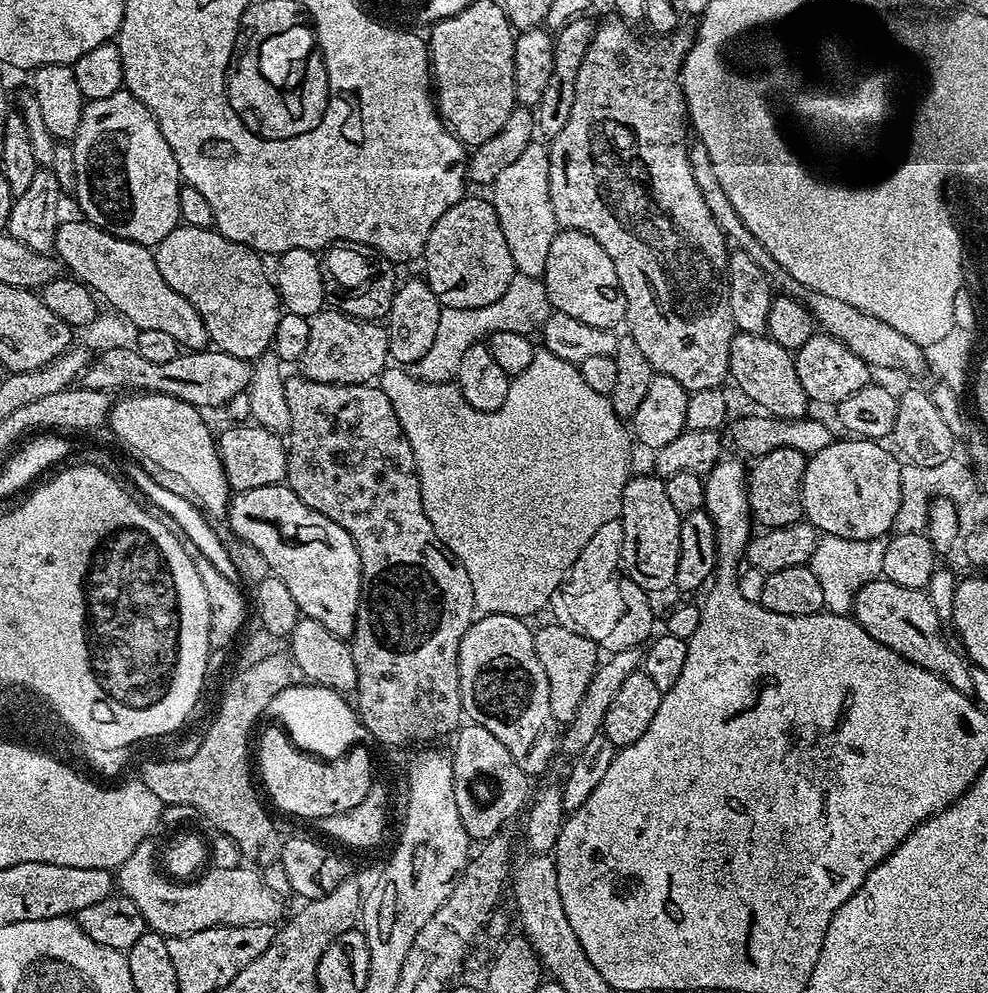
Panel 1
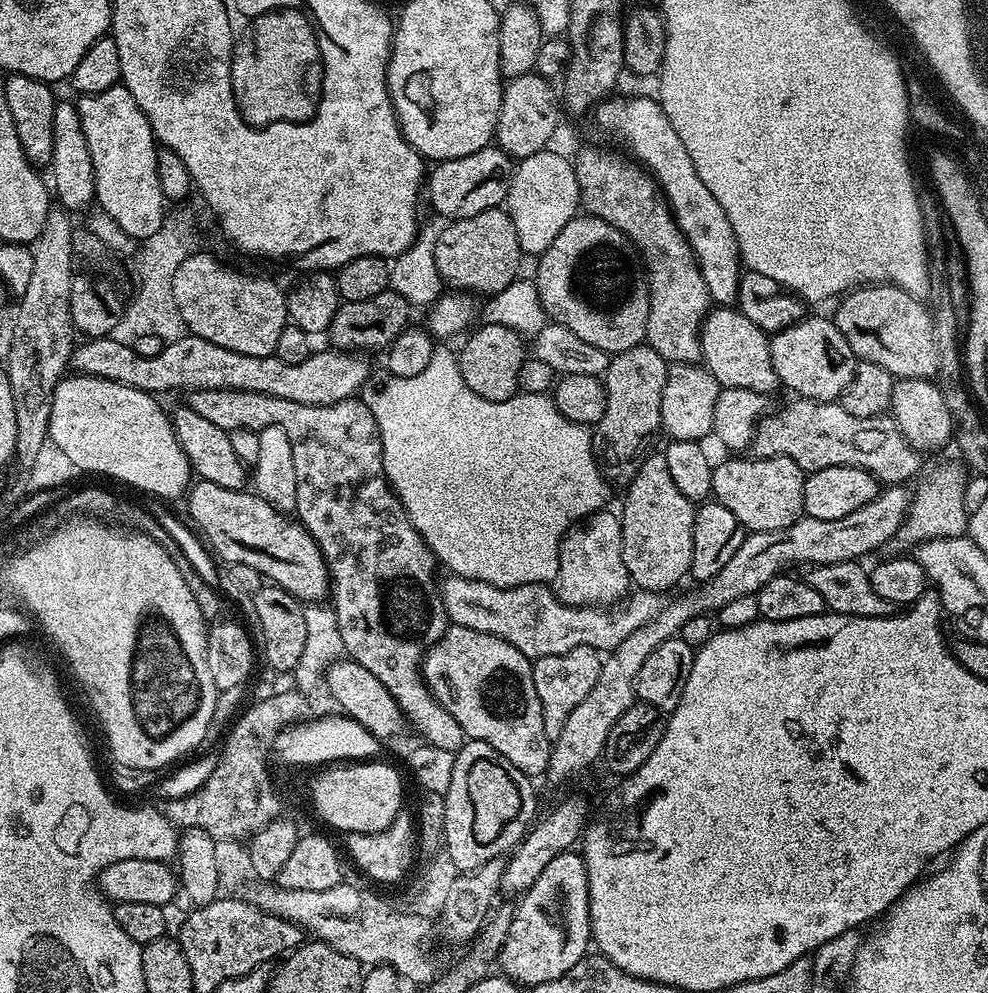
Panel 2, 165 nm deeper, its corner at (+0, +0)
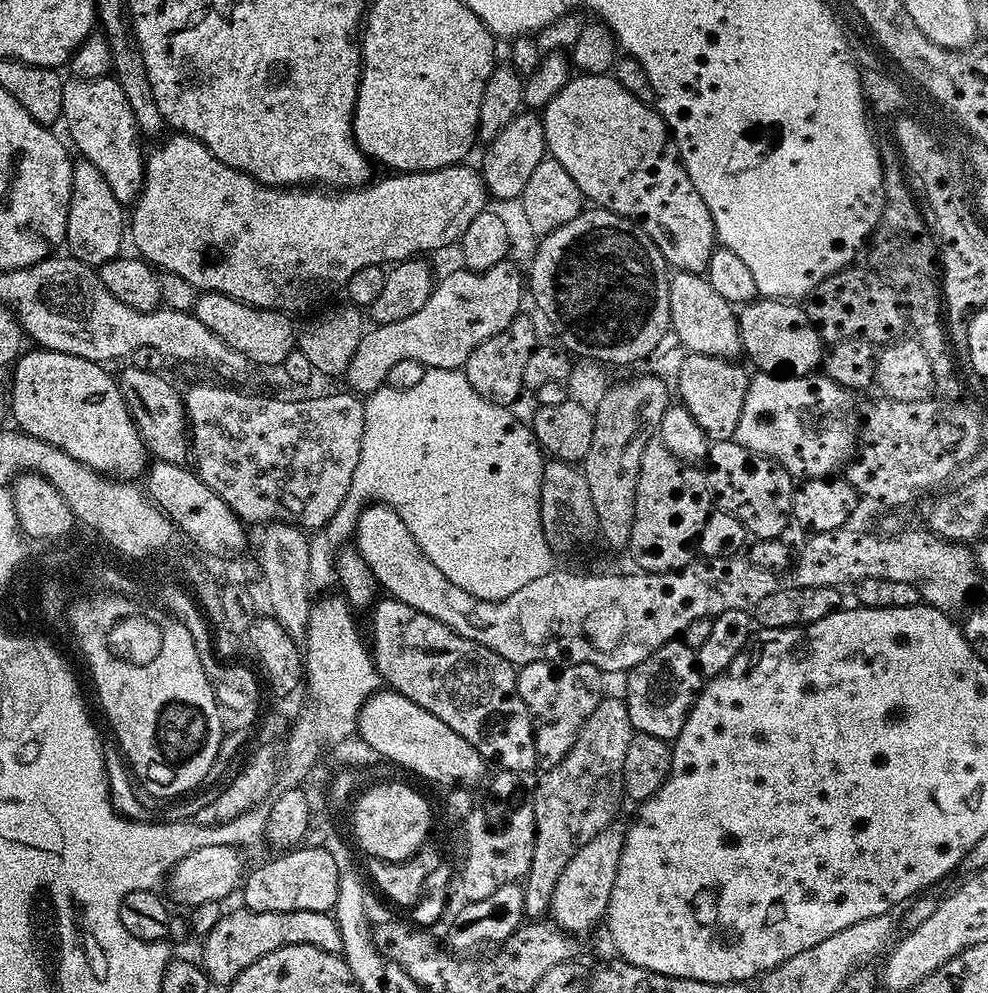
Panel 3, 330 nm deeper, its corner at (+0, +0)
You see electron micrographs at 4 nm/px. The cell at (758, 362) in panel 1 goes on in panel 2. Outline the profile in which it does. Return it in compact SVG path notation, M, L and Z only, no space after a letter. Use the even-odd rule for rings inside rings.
M716 306L704 317L700 328L700 355L703 367L708 369L721 388L772 394L775 388L781 387L778 374L774 374L774 362L770 362L769 333L754 326L754 322L735 307Z

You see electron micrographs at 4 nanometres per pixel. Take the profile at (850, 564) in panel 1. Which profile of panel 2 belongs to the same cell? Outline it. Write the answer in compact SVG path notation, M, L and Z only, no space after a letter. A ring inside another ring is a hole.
M950 464L934 469L921 480L916 490L913 489L908 513L896 535L897 542L912 548L934 538L965 535L968 517L968 505L964 500L966 476L965 469L958 466Z

